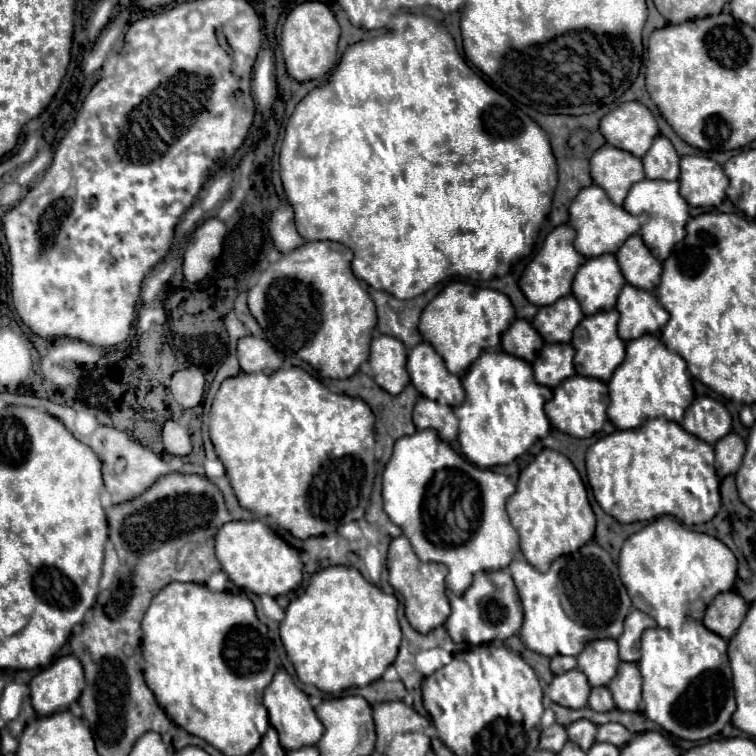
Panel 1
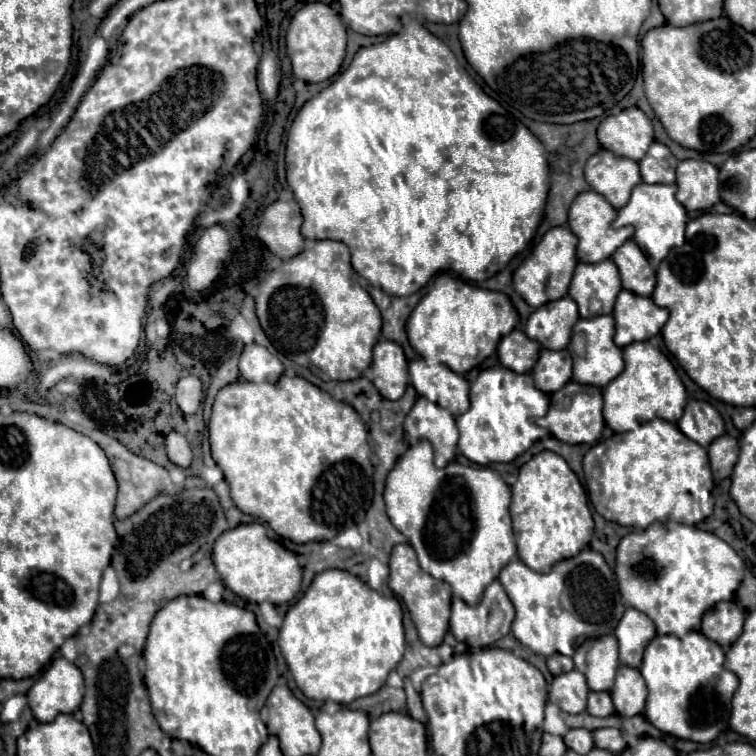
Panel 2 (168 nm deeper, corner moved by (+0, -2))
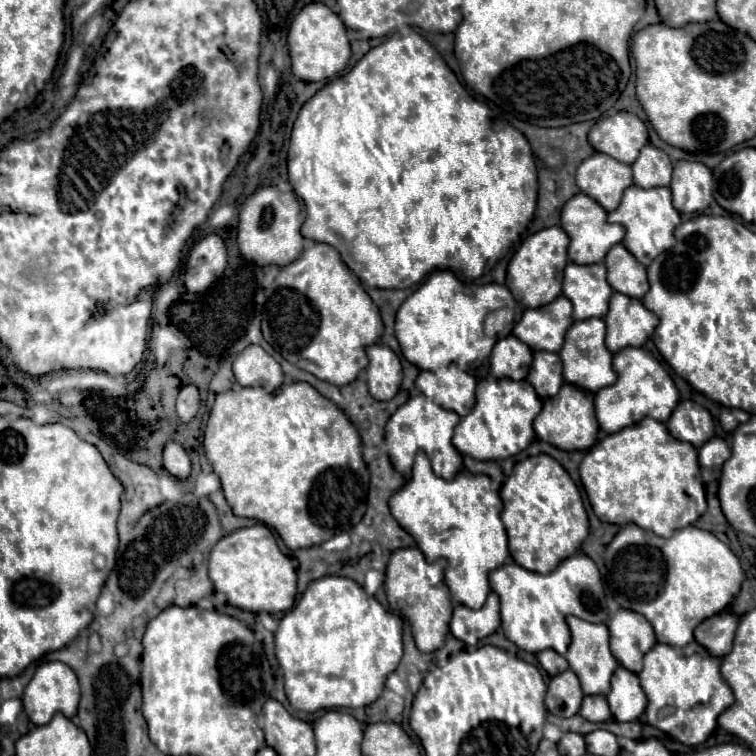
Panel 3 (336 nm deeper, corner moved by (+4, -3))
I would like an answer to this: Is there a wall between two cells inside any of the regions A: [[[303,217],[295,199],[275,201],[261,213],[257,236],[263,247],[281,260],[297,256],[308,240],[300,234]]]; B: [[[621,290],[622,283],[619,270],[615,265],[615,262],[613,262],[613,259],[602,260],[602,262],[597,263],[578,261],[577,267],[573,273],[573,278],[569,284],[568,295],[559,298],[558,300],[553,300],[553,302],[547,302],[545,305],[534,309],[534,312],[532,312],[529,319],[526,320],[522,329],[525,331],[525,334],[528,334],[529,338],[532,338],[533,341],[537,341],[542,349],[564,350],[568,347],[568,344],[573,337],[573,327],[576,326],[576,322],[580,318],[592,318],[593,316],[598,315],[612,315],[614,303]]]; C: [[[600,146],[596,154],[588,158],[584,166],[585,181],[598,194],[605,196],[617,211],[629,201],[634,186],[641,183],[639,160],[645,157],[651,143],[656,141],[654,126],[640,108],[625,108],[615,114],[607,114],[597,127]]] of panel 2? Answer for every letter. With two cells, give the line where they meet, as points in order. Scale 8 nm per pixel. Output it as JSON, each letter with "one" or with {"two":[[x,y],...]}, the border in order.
{"A":"one","B":{"two":[[568,294],[576,303],[580,317]]},"C":{"two":[[602,149],[609,149],[638,163]]}}

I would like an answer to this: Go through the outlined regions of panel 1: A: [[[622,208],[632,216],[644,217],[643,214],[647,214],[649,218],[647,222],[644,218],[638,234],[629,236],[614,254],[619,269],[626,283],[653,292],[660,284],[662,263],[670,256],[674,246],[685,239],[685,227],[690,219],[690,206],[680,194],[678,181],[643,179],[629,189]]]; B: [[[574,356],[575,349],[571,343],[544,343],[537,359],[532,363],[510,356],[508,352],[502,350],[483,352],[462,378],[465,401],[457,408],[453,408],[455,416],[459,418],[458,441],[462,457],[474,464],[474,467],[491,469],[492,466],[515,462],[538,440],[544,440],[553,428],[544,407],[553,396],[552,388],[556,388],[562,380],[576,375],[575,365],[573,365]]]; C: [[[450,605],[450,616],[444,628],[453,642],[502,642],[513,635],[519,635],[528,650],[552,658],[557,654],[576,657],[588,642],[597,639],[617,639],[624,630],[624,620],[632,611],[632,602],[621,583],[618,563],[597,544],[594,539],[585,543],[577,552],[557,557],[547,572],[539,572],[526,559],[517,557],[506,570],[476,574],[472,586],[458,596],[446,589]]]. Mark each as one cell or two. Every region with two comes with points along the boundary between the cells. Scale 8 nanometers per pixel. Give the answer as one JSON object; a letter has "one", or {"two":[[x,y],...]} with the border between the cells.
{"A":{"two":[[639,232],[644,245],[661,263]]},"B":{"two":[[532,363],[533,377],[539,383],[551,389]]},"C":{"two":[[507,570],[516,588],[522,609],[522,621],[517,632],[518,634]]}}

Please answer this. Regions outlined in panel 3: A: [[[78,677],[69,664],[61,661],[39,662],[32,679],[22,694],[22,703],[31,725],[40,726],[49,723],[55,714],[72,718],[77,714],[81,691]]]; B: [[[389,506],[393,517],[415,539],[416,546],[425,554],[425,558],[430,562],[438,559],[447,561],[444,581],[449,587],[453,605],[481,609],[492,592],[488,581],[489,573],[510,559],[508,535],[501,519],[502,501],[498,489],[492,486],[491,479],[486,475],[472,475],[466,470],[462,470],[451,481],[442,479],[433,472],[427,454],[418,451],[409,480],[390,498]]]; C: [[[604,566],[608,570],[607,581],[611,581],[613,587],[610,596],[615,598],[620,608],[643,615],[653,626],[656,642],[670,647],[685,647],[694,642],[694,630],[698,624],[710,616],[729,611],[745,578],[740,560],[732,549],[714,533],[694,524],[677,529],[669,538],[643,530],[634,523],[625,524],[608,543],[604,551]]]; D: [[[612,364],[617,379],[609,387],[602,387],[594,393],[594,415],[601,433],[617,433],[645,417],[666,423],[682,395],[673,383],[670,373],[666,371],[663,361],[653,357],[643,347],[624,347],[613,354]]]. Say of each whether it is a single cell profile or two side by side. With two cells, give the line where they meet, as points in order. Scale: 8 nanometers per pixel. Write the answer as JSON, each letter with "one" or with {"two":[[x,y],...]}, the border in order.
{"A":"one","B":"one","C":"one","D":"one"}

